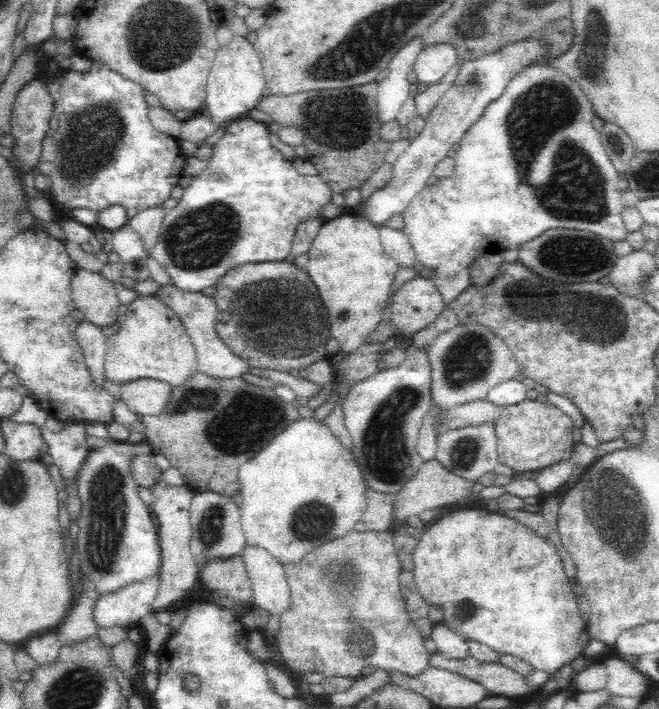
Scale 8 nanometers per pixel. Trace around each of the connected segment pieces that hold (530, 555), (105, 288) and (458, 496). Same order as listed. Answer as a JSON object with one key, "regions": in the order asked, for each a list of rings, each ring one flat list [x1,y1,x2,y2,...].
{"regions":[[[464,508,452,512,446,511,437,519,428,522,417,541,418,544,414,548,413,575,419,593,430,605,434,604,434,606,439,606,442,609,443,617,440,622,449,626,460,638,465,641,473,640,473,642,489,646,494,652,499,652,501,655,510,654,517,656,534,667,534,669,551,675,560,670,565,664,578,663,580,661,583,650,586,648,591,636,589,635,586,622,580,616,576,595,574,595,572,587,570,587,563,561,548,537,538,536,530,528,500,513,480,508]],[[78,269,71,276,71,297,75,308,84,312,86,321,99,327,118,322,121,304,114,285,100,271]],[[430,460,423,463,418,473,398,492,394,497,394,506,392,506,392,524,390,528,407,522,407,518,412,515,418,515,424,510,441,508,458,502,465,502,476,495,472,493,475,482,465,480,457,476,454,472,444,468,438,460]]]}

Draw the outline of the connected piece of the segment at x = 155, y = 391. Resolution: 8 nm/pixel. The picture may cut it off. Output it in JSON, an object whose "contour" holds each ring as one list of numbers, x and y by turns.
{"contour":[[136,379,119,385,121,398,137,416,158,416,164,412,172,386,156,379]]}

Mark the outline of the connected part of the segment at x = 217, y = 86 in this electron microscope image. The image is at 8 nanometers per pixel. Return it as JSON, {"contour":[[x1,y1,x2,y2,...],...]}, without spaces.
{"contour":[[233,33,232,39,220,46,214,59,210,75,207,78,206,98,200,114,212,117,216,123,240,119,253,112,256,103,267,93,260,55,248,39]]}

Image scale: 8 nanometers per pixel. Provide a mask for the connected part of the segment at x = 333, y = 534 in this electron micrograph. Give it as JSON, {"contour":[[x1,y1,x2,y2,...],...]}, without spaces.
{"contour":[[300,418,284,428,271,444,240,466,239,482,242,497,239,509,245,542,268,550,282,565,300,562,312,548,318,548,326,540,330,542,346,536,361,520,367,507,369,487,352,452,342,446,323,422,313,419]]}

